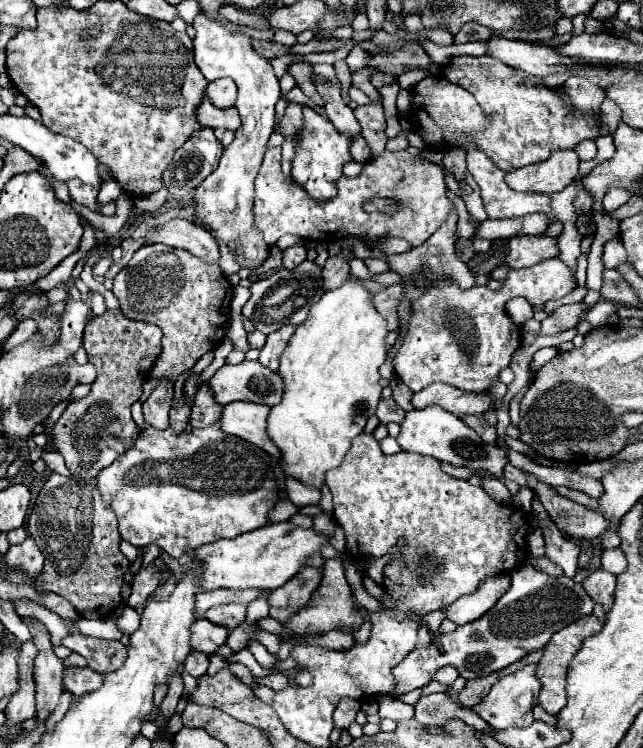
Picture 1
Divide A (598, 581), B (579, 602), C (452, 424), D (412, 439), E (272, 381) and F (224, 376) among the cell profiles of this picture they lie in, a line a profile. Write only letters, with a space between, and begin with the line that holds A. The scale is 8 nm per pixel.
A
B
C D
E F

